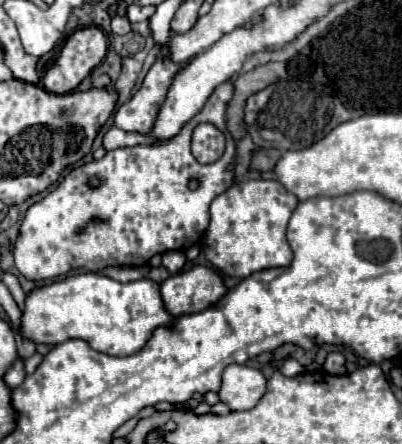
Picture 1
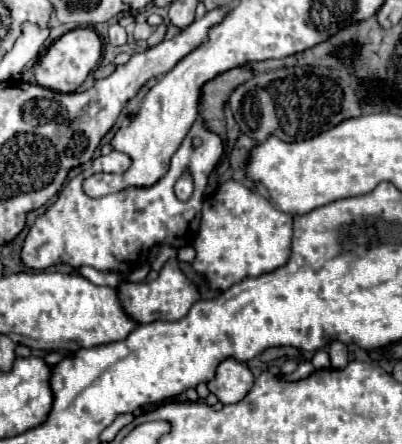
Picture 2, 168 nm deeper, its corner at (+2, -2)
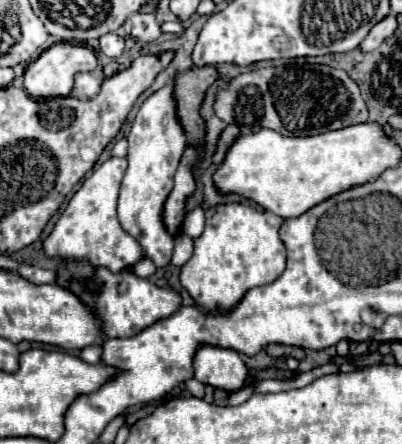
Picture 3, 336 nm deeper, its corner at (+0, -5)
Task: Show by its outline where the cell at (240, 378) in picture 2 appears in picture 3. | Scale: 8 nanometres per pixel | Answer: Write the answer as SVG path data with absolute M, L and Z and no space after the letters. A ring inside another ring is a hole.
M205 343L195 351L193 375L201 383L225 391L239 391L247 379L247 367L237 351Z

